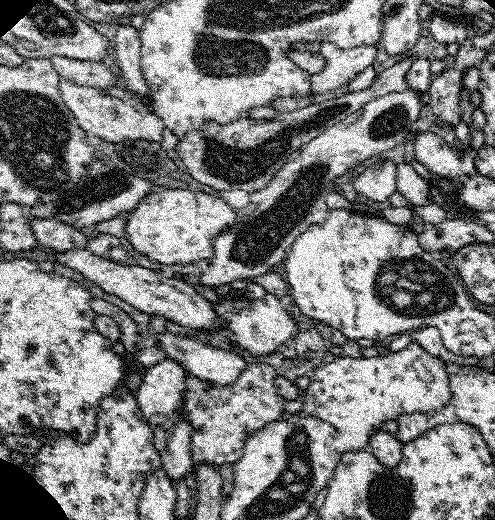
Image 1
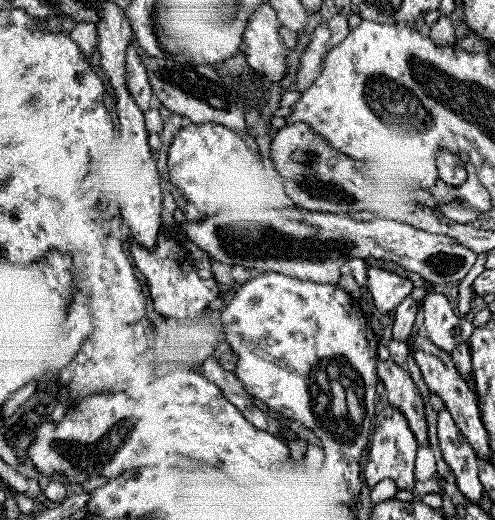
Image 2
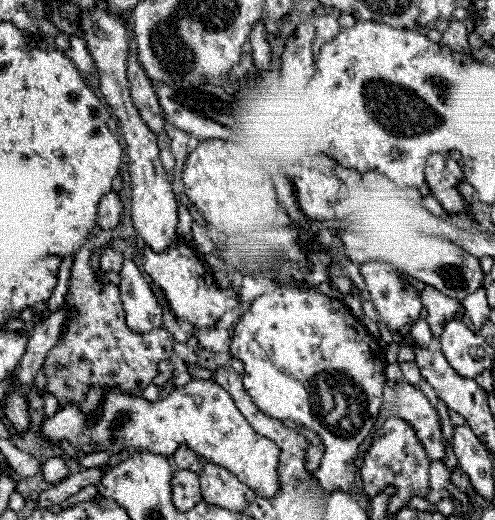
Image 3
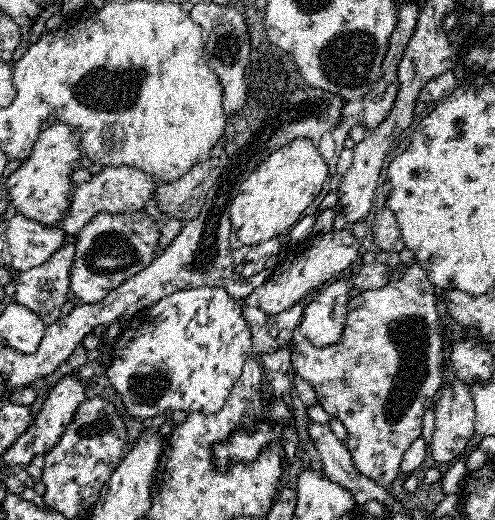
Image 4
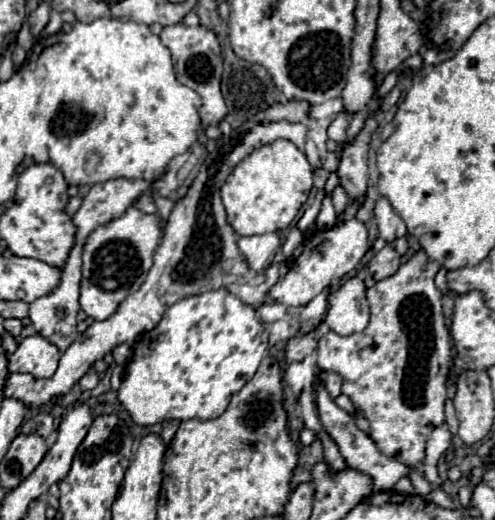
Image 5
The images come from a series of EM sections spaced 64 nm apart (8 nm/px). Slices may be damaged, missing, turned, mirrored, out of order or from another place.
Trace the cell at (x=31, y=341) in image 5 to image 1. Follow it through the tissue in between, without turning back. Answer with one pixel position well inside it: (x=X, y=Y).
(x=431, y=149)

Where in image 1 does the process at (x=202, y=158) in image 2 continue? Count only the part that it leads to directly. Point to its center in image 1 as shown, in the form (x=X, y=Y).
(x=173, y=227)

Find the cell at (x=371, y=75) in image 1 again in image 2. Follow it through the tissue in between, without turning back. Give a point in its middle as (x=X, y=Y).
(x=462, y=215)

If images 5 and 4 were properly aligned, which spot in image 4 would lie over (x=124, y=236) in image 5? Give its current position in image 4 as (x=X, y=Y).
(x=130, y=228)

